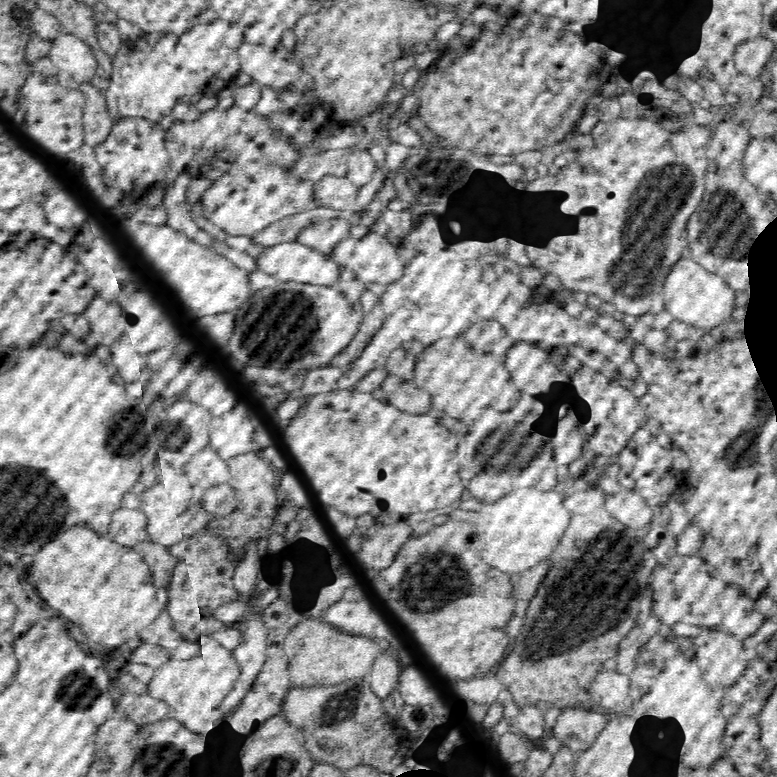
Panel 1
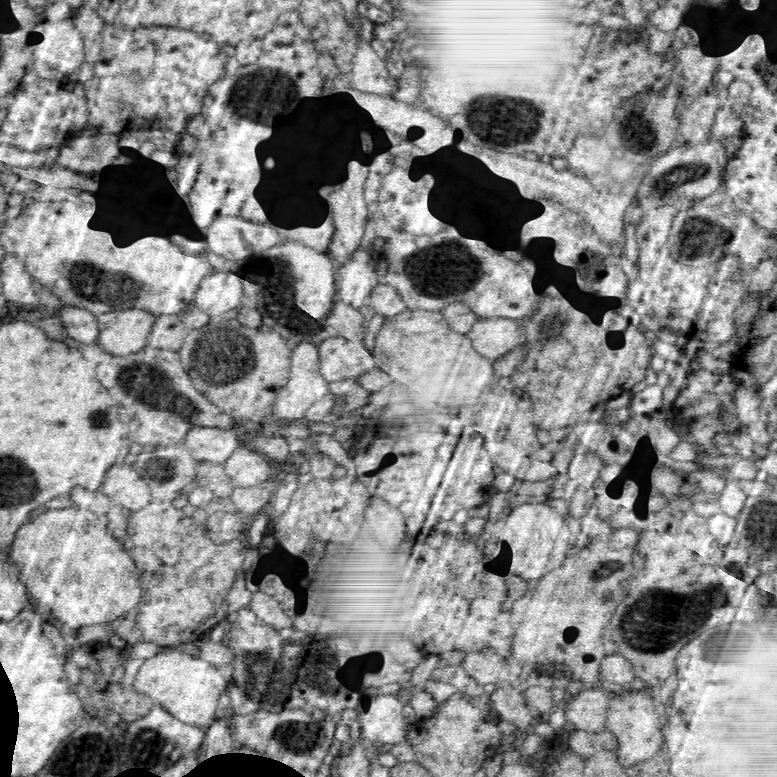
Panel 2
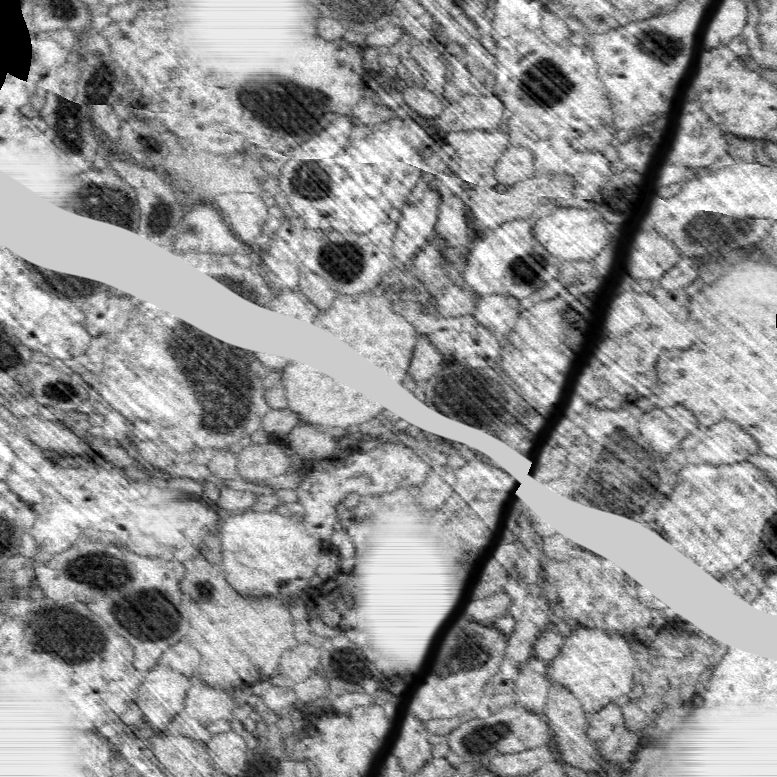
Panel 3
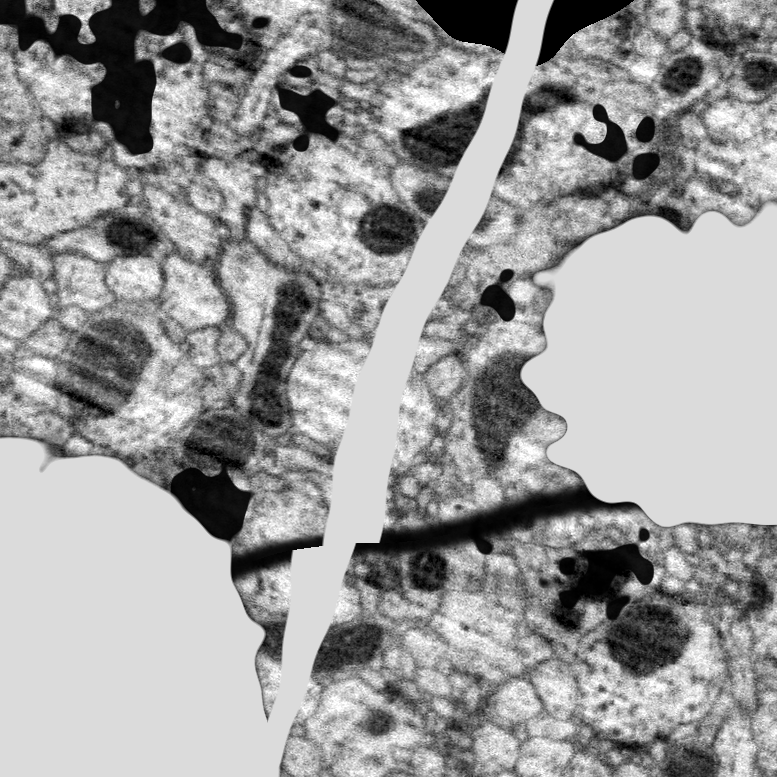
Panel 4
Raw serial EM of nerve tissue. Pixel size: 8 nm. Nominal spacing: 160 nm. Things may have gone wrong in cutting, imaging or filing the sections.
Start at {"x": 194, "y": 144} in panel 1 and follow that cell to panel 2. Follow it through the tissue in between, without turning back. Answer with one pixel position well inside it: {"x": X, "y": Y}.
{"x": 262, "y": 119}

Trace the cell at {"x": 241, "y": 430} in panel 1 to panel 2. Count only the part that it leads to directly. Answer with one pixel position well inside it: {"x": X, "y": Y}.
{"x": 212, "y": 445}

